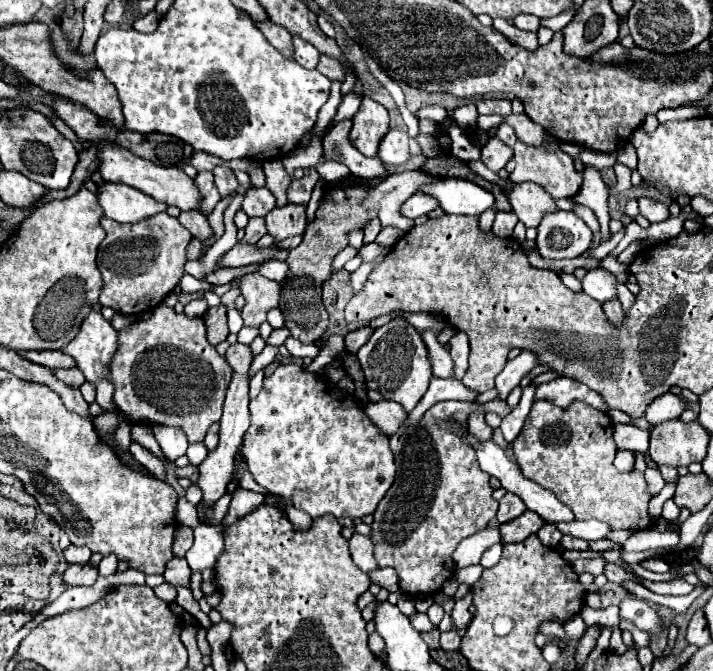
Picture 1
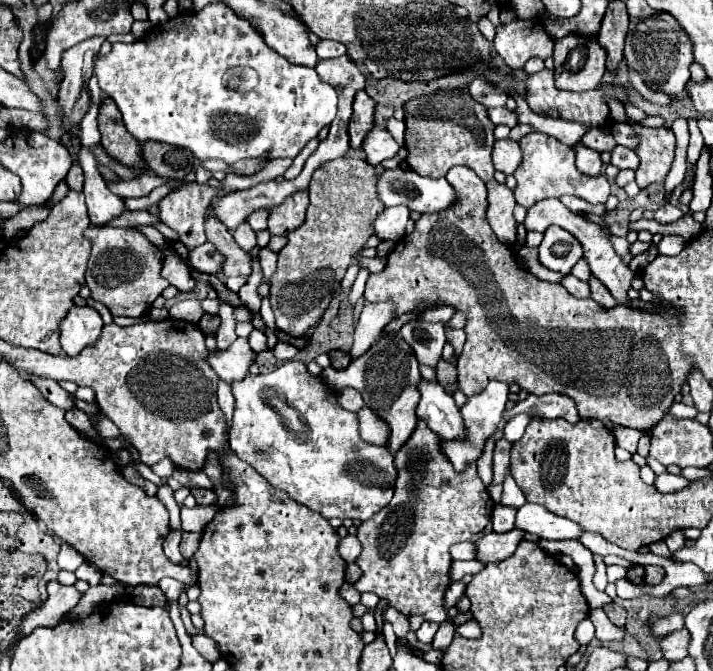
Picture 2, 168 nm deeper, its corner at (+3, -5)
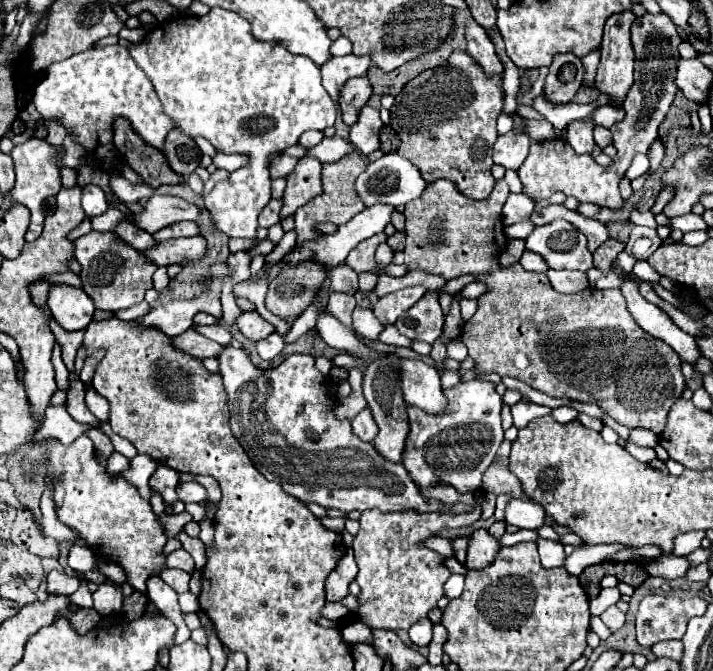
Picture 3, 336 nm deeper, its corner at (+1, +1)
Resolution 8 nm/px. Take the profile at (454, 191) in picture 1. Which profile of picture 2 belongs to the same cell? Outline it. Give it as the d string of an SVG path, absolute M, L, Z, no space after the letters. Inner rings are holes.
M397 167L377 175L377 199L385 207L405 205L417 213L437 213L455 201L455 193L443 179L427 179Z

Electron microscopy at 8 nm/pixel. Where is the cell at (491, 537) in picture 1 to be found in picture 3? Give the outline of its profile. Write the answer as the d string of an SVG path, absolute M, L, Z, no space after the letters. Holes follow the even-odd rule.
M431 537L427 539L427 547L439 551L445 557L455 557L455 549L453 549L453 541L447 537Z

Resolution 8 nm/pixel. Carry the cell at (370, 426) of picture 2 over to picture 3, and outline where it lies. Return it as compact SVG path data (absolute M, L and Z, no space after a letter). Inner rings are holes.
M365 407L363 411L359 411L359 415L355 415L355 419L351 419L351 427L353 427L353 433L361 439L361 441L373 441L379 427L369 411L369 407Z

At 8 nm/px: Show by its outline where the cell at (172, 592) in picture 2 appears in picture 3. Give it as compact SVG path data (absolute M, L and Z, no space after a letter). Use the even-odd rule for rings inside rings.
M159 575L151 577L147 581L147 593L151 603L165 615L169 617L175 625L177 625L177 633L175 633L175 643L183 643L189 639L189 629L183 621L183 613L179 609L179 601L177 601L177 591L173 587L169 587Z

